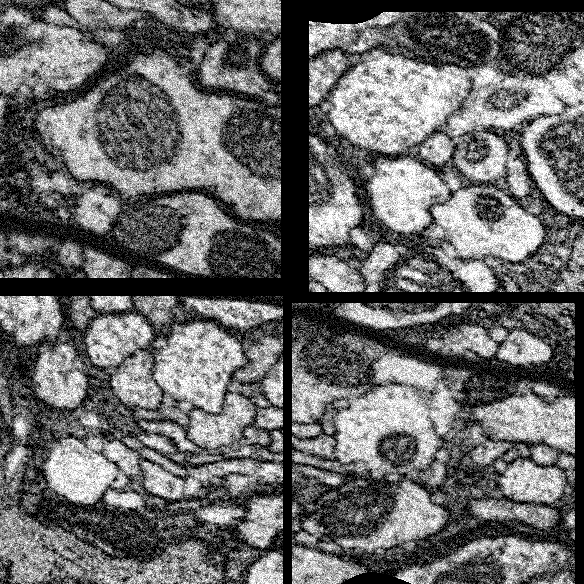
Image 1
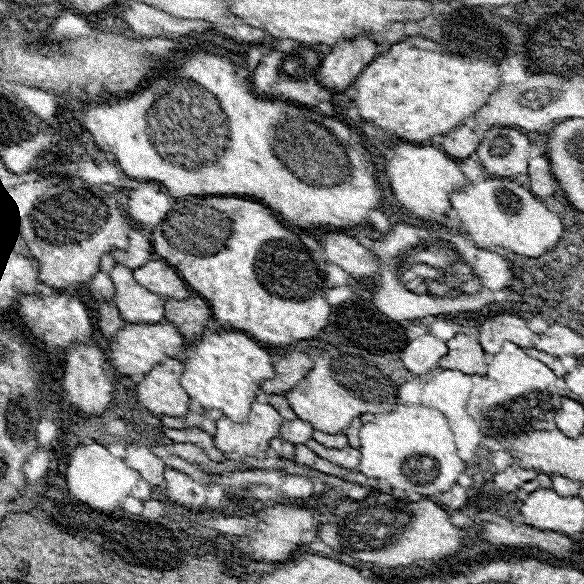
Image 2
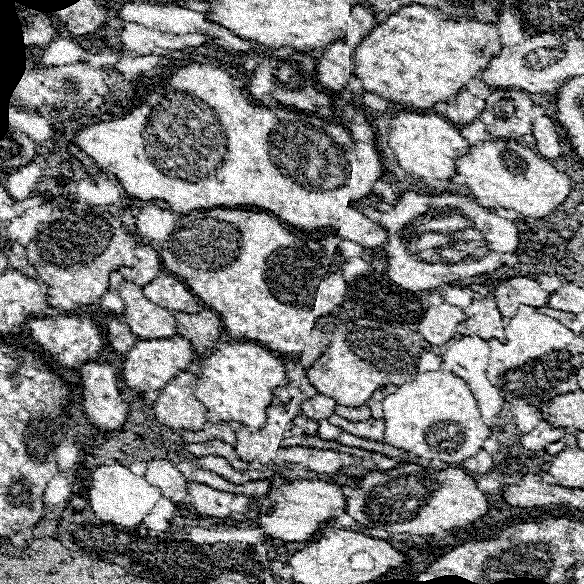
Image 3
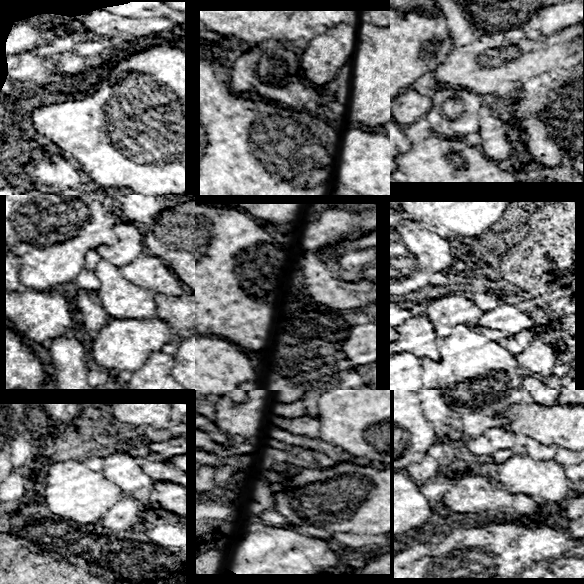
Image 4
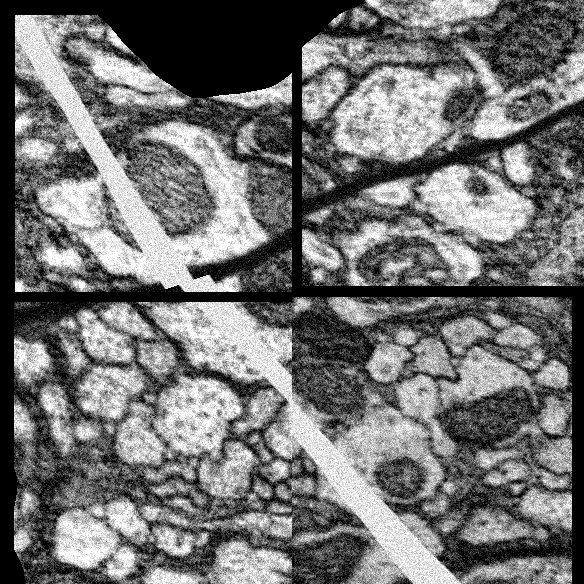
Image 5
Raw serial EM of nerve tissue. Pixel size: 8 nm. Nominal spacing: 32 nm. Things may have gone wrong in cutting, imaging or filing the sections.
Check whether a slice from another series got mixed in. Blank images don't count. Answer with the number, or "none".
none

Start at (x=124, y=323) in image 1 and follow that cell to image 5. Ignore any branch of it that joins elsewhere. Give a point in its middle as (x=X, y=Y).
(x=105, y=390)

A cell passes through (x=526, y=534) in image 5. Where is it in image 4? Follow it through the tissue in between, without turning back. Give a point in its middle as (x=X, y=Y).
(x=472, y=493)

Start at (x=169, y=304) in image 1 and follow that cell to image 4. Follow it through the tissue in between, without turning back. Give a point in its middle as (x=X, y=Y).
(x=183, y=312)

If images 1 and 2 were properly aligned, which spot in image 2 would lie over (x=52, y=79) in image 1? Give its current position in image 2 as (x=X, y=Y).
(x=105, y=84)

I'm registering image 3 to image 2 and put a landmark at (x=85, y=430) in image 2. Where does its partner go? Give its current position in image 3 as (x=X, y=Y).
(x=106, y=451)

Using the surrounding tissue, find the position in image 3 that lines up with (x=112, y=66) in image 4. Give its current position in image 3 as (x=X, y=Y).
(x=149, y=81)

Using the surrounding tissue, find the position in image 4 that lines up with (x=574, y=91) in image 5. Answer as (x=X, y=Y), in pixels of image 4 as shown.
(x=546, y=43)

